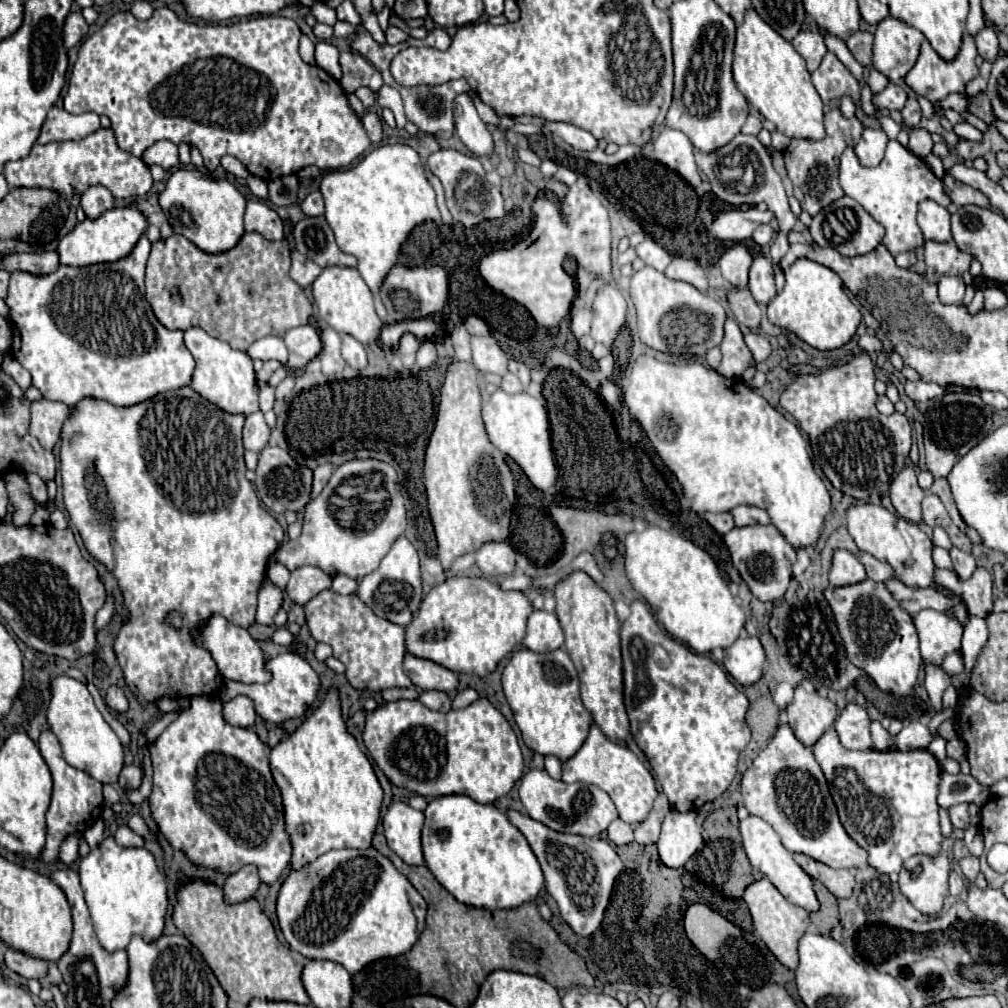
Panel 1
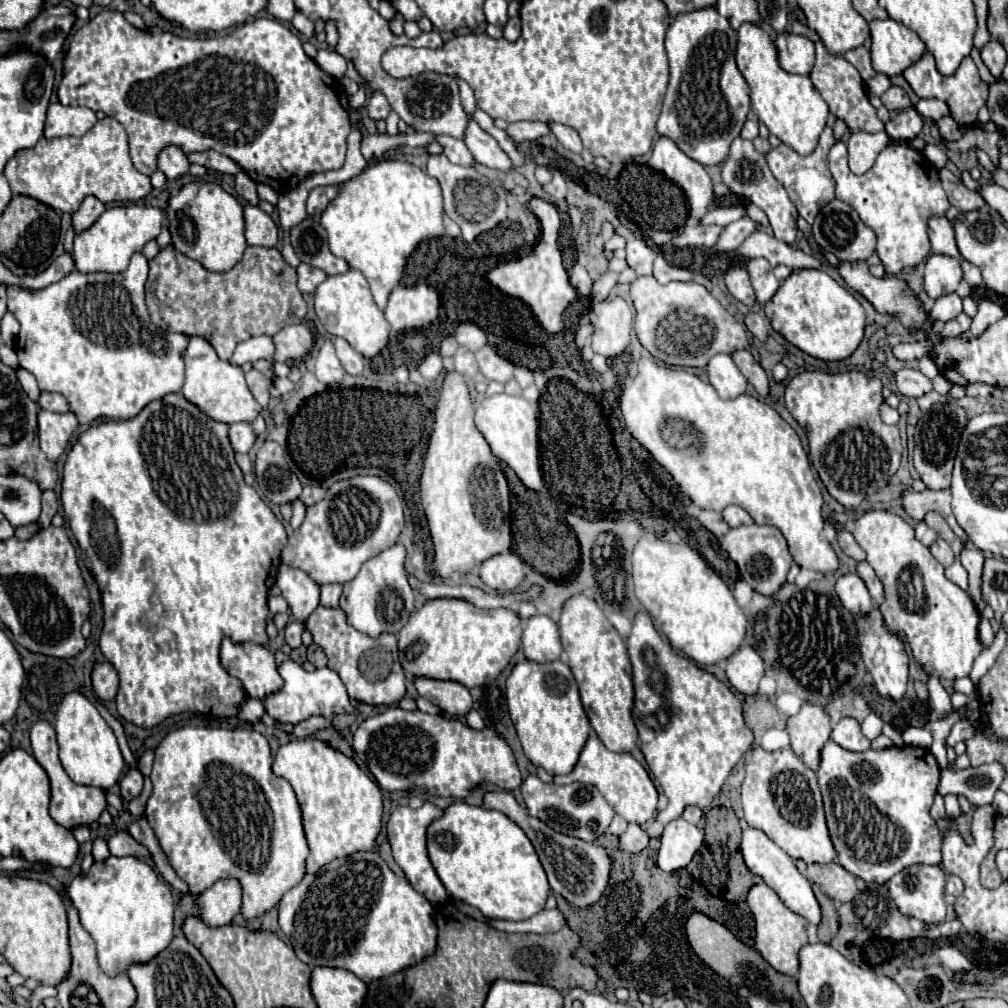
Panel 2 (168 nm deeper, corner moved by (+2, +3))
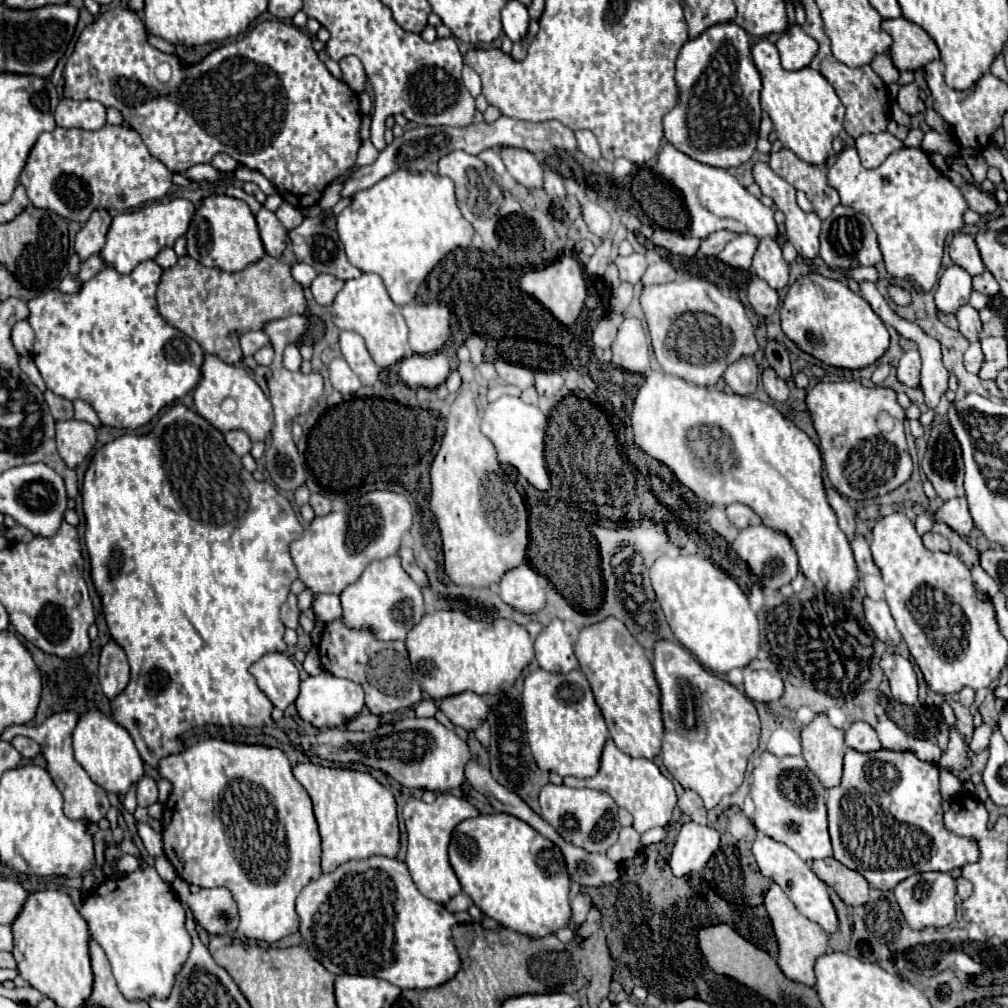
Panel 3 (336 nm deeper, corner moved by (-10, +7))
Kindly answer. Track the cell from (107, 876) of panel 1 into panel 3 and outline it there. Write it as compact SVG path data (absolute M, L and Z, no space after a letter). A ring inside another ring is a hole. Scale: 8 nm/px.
M143 865L141 869L121 879L107 879L91 895L85 897L83 905L79 907L79 913L87 921L91 937L103 947L113 967L117 987L125 995L125 999L149 1001L151 997L157 997L157 999L169 997L173 989L173 979L177 977L177 971L181 971L181 967L185 965L185 959L189 957L191 935L185 929L185 909L181 901L175 897L173 889L157 875L153 865Z

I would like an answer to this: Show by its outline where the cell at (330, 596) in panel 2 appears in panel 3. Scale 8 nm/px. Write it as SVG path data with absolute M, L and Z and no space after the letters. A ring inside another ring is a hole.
M315 595L313 613L323 623L329 623L333 619L339 619L341 617L341 601L339 601L339 595Z

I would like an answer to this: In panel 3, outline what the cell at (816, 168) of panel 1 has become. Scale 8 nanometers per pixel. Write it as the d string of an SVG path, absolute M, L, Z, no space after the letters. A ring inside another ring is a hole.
M781 149L777 153L771 153L769 167L787 183L791 183L797 191L803 191L821 219L827 219L833 207L839 205L837 191L827 185L825 165L809 165L791 151Z

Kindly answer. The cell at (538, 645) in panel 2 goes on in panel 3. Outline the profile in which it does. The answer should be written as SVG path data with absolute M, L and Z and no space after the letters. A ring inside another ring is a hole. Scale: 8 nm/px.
M559 619L551 621L535 639L535 659L539 667L549 673L569 673L573 669L579 669L571 637L565 633Z

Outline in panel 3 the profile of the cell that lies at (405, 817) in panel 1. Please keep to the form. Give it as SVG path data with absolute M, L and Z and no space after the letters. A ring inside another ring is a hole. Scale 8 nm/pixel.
M439 793L435 803L427 805L421 799L411 797L405 807L403 807L403 819L405 819L405 827L407 827L407 835L409 835L409 847L407 847L407 867L409 873L417 885L417 889L431 901L437 903L447 903L453 895L461 893L461 885L457 881L455 871L449 865L449 857L447 857L447 849L449 849L449 841L451 841L451 833L453 829L471 817L477 817L479 811L463 797L455 797L449 793Z

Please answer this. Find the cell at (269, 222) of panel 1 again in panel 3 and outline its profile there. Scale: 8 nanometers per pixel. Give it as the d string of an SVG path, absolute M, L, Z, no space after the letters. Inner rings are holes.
M265 207L257 213L257 225L261 233L261 241L265 245L265 251L273 257L281 257L281 253L287 247L287 231L277 219L273 211L267 211Z

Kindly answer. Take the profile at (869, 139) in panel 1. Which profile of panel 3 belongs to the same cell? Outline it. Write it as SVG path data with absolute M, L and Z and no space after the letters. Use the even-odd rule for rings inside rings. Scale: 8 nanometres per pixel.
M887 131L875 133L875 135L871 133L861 135L855 139L855 143L857 143L857 153L861 157L861 163L869 169L879 167L893 151L903 147L903 143Z

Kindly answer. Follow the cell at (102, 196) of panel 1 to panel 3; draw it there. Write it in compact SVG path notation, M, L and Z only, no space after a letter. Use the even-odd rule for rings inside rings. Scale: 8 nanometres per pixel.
M97 209L91 215L91 219L83 225L83 229L75 237L75 251L79 255L79 261L85 261L101 253L101 247L105 245L105 239L107 239L109 225L111 225L109 211Z

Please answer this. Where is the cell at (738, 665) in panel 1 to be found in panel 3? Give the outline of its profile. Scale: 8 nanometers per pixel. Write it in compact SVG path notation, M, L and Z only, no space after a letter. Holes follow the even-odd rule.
M755 659L745 669L745 693L751 701L771 703L783 695L783 681L769 659Z

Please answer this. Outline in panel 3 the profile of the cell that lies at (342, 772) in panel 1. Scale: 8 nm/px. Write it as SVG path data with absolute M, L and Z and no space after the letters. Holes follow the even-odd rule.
M311 761L293 767L295 779L305 787L313 801L315 819L321 835L321 871L335 871L351 859L367 859L373 855L397 857L399 853L399 821L393 793L385 789L369 773L349 769L317 767Z

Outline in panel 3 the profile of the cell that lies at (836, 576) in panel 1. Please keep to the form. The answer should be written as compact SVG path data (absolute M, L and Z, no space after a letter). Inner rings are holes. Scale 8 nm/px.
M865 599L865 617L867 623L871 625L871 629L875 631L877 639L881 639L885 645L899 645L901 633L897 631L893 617L889 613L889 607L885 601L873 601L873 599Z

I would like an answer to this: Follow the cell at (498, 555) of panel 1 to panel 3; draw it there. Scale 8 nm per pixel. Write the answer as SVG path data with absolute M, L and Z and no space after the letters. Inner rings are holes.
M529 563L505 573L499 583L501 599L523 615L535 615L545 607L547 579L533 571Z

